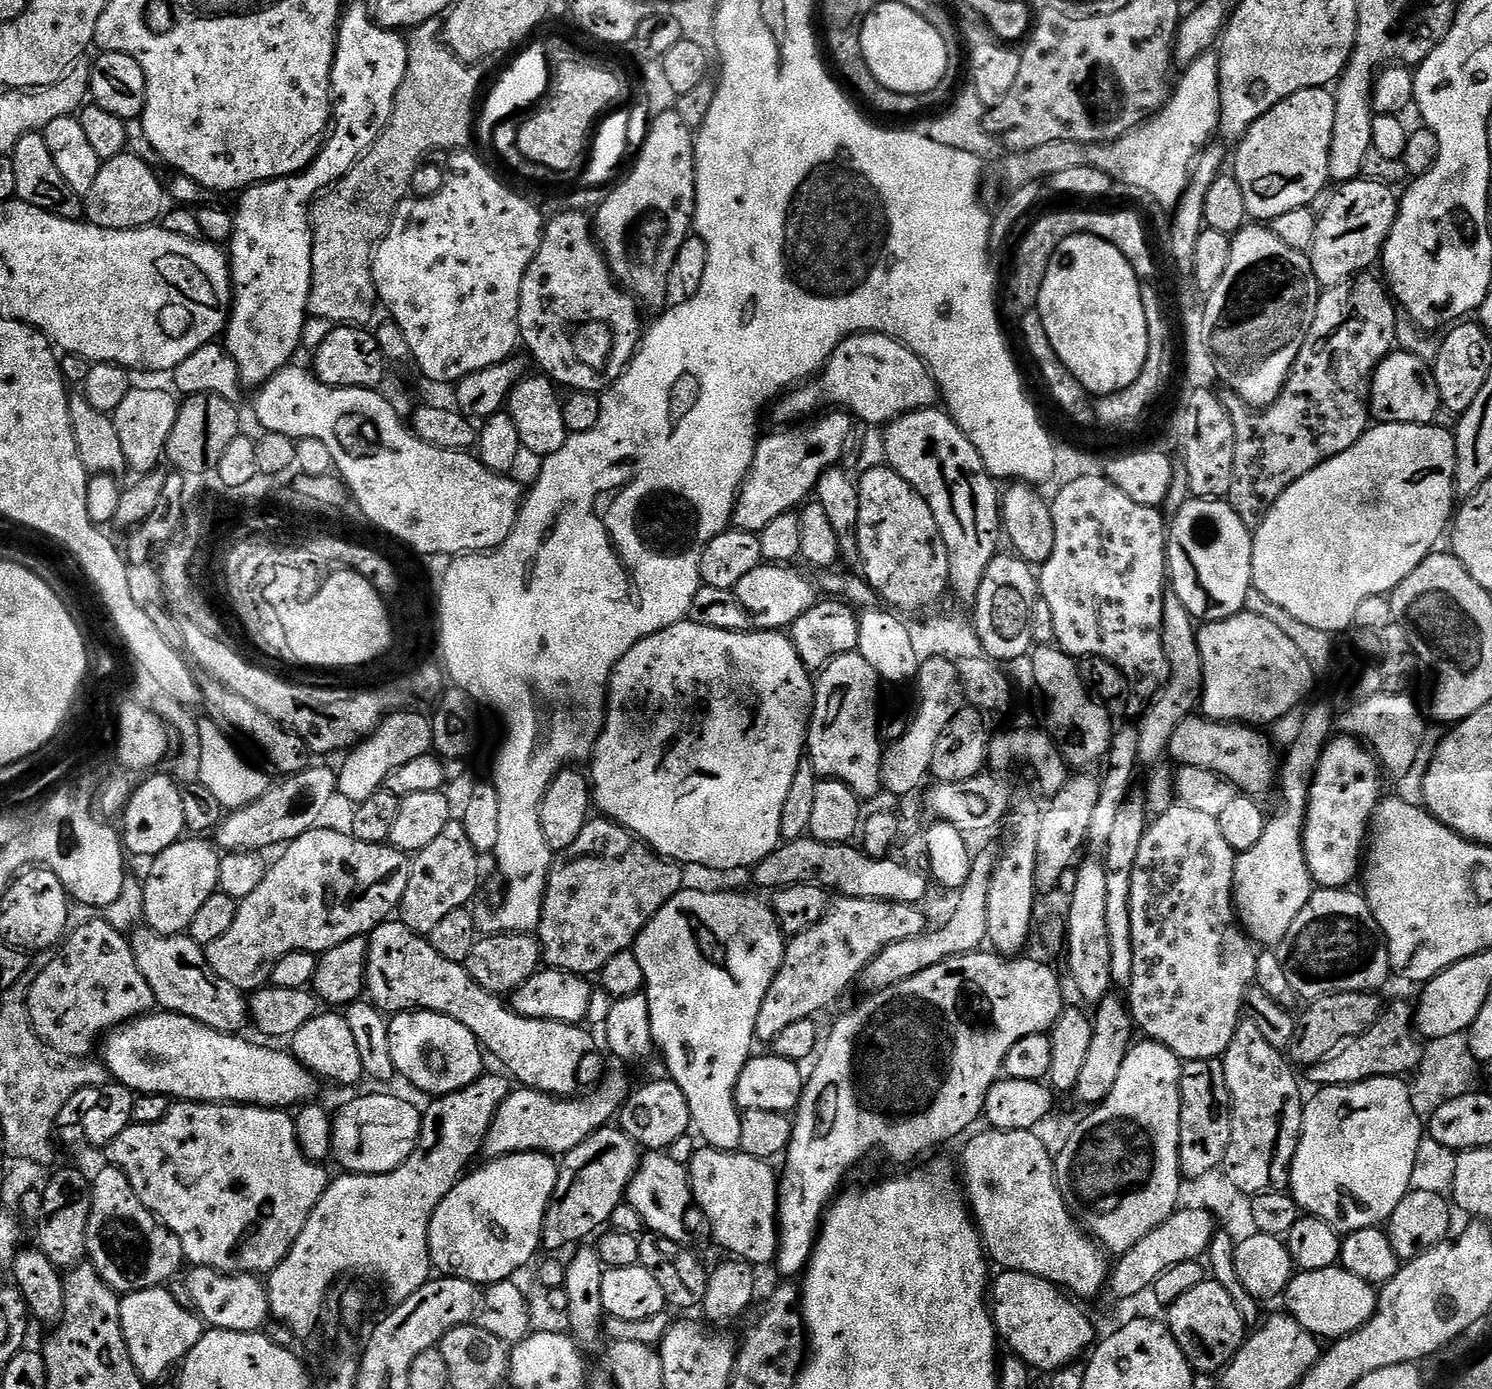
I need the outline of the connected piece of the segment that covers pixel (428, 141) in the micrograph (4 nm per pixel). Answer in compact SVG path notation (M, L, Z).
M439 16L430 18L416 28L411 29L407 33L406 39L408 41L408 69L406 70L406 78L396 95L390 122L385 126L382 135L376 139L375 146L366 155L362 156L360 161L337 184L331 185L323 193L322 198L317 199L313 203L310 213L312 222L312 293L308 299L308 312L323 320L329 320L333 326L368 326L368 323L372 320L372 315L376 312L376 308L378 309L376 283L372 277L372 257L376 254L376 247L380 245L380 241L384 239L384 235L388 232L388 227L392 225L392 217L396 214L396 207L409 195L416 169L425 161L425 158L431 157L428 156L431 152L448 152L451 148L464 150L469 147L468 143L471 142L472 136L474 140L474 114L472 118L472 107L476 104L476 95L479 94L480 83L484 80L484 72L480 69L483 67L469 66L452 53L447 44L444 43L444 20Z

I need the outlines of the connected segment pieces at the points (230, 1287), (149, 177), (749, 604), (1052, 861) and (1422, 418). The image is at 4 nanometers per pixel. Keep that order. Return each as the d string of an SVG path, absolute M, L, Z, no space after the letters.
M213 1268L191 1269L192 1273L186 1276L191 1297L194 1298L195 1313L204 1321L205 1325L212 1328L221 1328L231 1332L260 1332L264 1323L269 1323L272 1311L268 1301L268 1289L265 1281L259 1275L247 1272L219 1272Z
M125 154L100 165L100 173L86 204L87 219L100 228L146 228L153 223L152 216L159 217L165 211L165 185L160 185L155 170L142 157L132 155Z
M762 562L754 570L750 570L750 574L746 574L742 582L738 582L734 591L753 625L766 632L791 629L792 624L798 622L802 614L806 614L806 610L818 603L818 588L813 581L811 584L802 573L795 572L792 566L767 562Z
M1092 774L1073 775L1062 786L1062 790L1047 801L1048 810L1046 806L1038 833L1037 889L1055 889L1062 874L1072 870L1077 861L1081 859L1080 851L1085 851L1090 830L1090 818L1093 817L1094 806L1098 803L1100 788L1100 780L1096 776L1094 778L1090 775Z
M1394 350L1390 353L1388 357L1386 357L1383 362L1380 363L1376 367L1376 373L1372 375L1372 394L1370 397L1370 416L1373 421L1379 422L1381 424L1430 424L1433 423L1437 418L1436 412L1439 413L1441 411L1441 406L1440 406L1440 395L1438 394L1438 386L1436 385L1435 379L1428 378L1428 381L1425 382L1422 377L1426 375L1428 372L1430 372L1429 365L1427 363L1424 363L1423 361L1420 360L1420 358L1416 357L1414 352L1405 352L1403 350Z

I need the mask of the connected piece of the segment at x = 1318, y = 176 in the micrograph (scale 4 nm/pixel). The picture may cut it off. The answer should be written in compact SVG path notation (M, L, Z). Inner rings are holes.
M1328 88L1298 90L1262 114L1239 141L1234 175L1253 221L1271 222L1278 214L1315 205L1324 187L1329 187L1335 105L1335 95Z

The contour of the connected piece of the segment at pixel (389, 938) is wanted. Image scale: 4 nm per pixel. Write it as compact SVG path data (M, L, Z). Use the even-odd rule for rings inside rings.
M392 918L392 919L389 919L389 920L388 920L388 921L387 921L387 922L385 922L385 923L382 923L382 924L380 924L380 925L378 925L378 927L377 927L377 928L375 928L375 929L374 929L374 931L373 931L373 932L371 932L371 933L370 933L370 939L369 939L369 940L368 940L368 978L367 978L367 981L366 981L366 992L367 992L367 995L368 995L368 996L369 996L369 997L370 997L370 1000L371 1000L371 1003L373 1003L373 1004L375 1004L375 1005L376 1005L376 1007L377 1007L377 1008L379 1008L379 1009L380 1009L380 1011L381 1011L381 1012L383 1012L383 1013L385 1013L385 1014L395 1014L395 1013L397 1013L397 1012L414 1012L414 1011L417 1011L417 1010L419 1010L419 1011L421 1011L421 1012L440 1012L440 1013L442 1013L442 1014L443 1014L443 1015L444 1015L444 1016L449 1016L449 1017L450 1017L450 1018L454 1018L454 1019L455 1019L455 1020L457 1020L457 1021L458 1021L458 1022L462 1022L462 1026L466 1026L466 1030L470 1030L470 1031L471 1031L471 1032L472 1032L472 1033L473 1033L473 1034L474 1034L474 1038L475 1038L475 1039L476 1039L476 1041L477 1041L477 1042L478 1042L478 1043L479 1043L479 1044L480 1044L480 1046L481 1046L481 1048L483 1048L483 1049L484 1049L484 1051L485 1051L485 1053L487 1053L487 1055L488 1055L488 1056L489 1056L489 1057L492 1057L492 1056L497 1056L497 1058L498 1058L498 1059L500 1059L500 1060L501 1060L501 1062L502 1062L502 1063L504 1063L504 1064L505 1064L505 1066L506 1066L506 1067L508 1067L508 1068L509 1068L509 1070L508 1070L508 1069L507 1069L507 1071L508 1071L508 1072L509 1072L509 1073L511 1073L511 1075L512 1075L512 1076L513 1076L513 1077L514 1077L514 1080L515 1080L515 1076L514 1076L514 1075L516 1075L516 1080L517 1080L517 1081L516 1081L516 1080L515 1080L515 1083L516 1083L516 1084L517 1084L517 1085L520 1085L520 1086L523 1086L523 1087L525 1087L525 1088L532 1088L532 1089L534 1089L534 1090L535 1090L535 1092L544 1092L544 1093L546 1093L546 1095L547 1095L547 1096L558 1096L558 1097L561 1097L561 1098L576 1098L576 1097L579 1097L579 1096L580 1096L580 1095L581 1095L581 1094L584 1094L584 1093L587 1093L587 1092L588 1092L588 1091L589 1091L589 1090L592 1090L592 1089L595 1089L595 1088L596 1088L596 1087L597 1087L597 1085L599 1085L599 1084L600 1084L600 1083L601 1083L601 1081L603 1081L603 1080L604 1080L604 1079L605 1079L605 1076L606 1076L606 1071L605 1071L605 1072L604 1072L604 1056L605 1056L605 1053L604 1053L604 1052L603 1052L603 1051L602 1051L602 1048L601 1048L601 1052L602 1052L602 1053L600 1053L600 1048L599 1048L599 1046L598 1046L598 1045L596 1045L596 1040L595 1040L595 1038L594 1038L594 1037L592 1037L592 1036L591 1036L591 1034L590 1034L590 1033L588 1033L588 1032L587 1032L587 1030L586 1030L586 1029L587 1029L587 1027L584 1027L584 1026L577 1026L577 1025L574 1025L574 1024L563 1024L563 1023L562 1023L562 1022L554 1022L554 1021L553 1021L553 1020L539 1020L539 1019L538 1019L538 1018L522 1018L522 1017L521 1017L521 1016L520 1016L520 1015L518 1015L518 1014L517 1014L517 1012L516 1012L516 1011L514 1011L514 1009L513 1009L513 1008L511 1008L511 1007L510 1007L510 1006L509 1006L509 1005L508 1005L508 1004L507 1004L507 1003L505 1003L505 1001L504 1001L504 1000L503 1000L503 999L501 999L501 997L499 997L499 996L493 996L493 995L492 995L492 993L490 993L490 992L488 992L488 991L487 991L487 990L485 990L485 988L483 988L483 987L482 987L482 986L478 986L478 982L474 982L474 978L473 978L473 977L472 977L472 976L471 976L471 974L470 974L470 973L468 973L468 969L467 969L467 967L465 967L465 965L463 965L463 964L459 964L459 963L458 963L458 962L450 962L450 958L442 958L442 954L438 954L438 950L434 950L434 946L433 946L433 945L432 945L432 943L431 943L431 942L430 942L430 941L428 941L428 939L426 939L426 938L425 938L425 937L423 937L423 936L420 936L420 935L418 935L418 933L416 933L416 932L415 932L415 931L414 931L414 930L410 930L410 929L409 929L409 928L408 928L408 927L407 927L407 926L405 926L405 924L402 924L402 923L400 923L400 921L399 921L399 919L396 919L396 918Z

